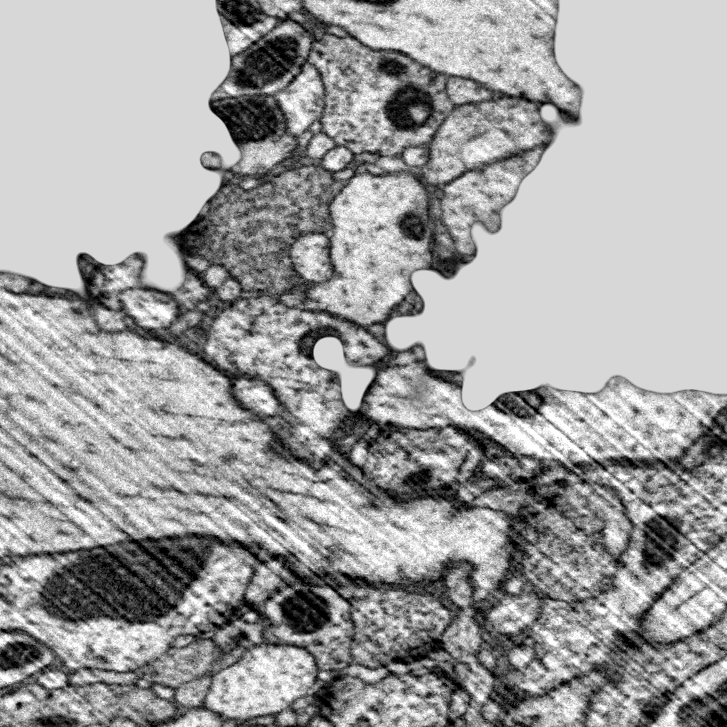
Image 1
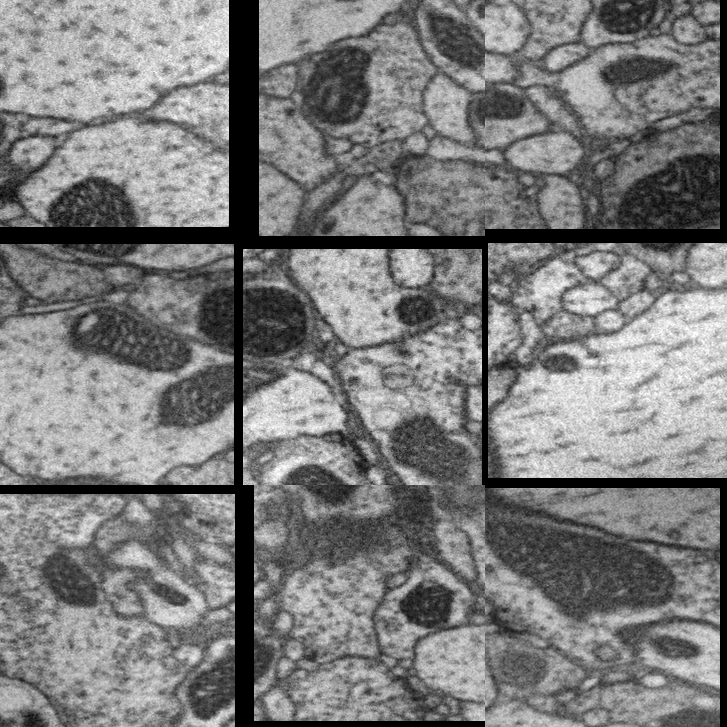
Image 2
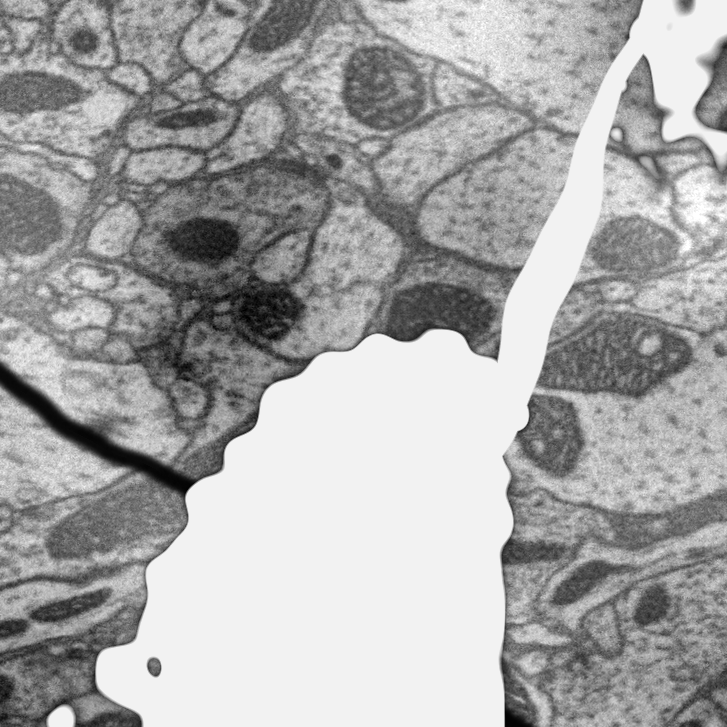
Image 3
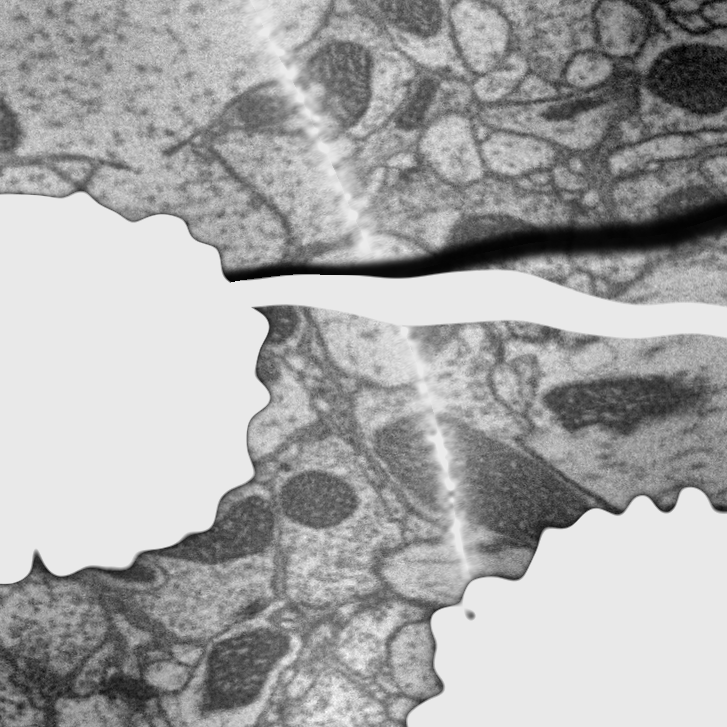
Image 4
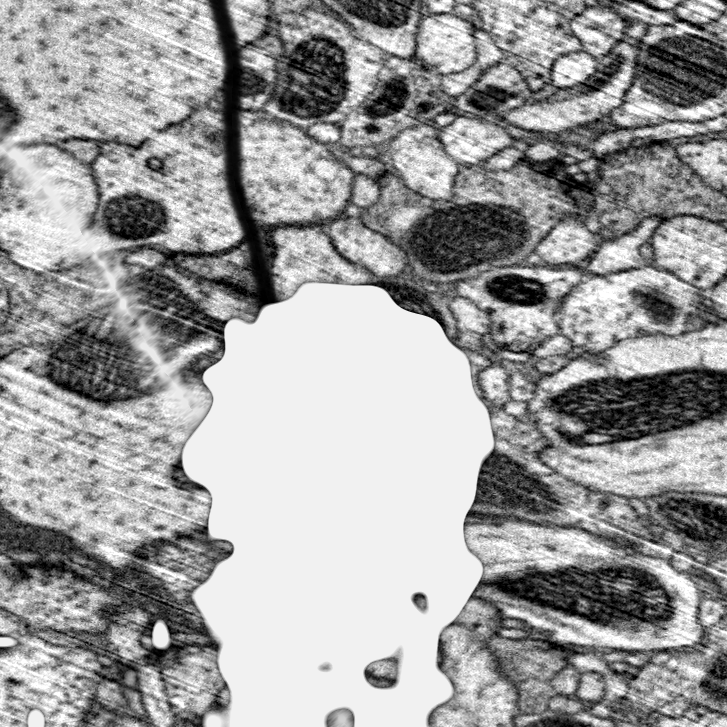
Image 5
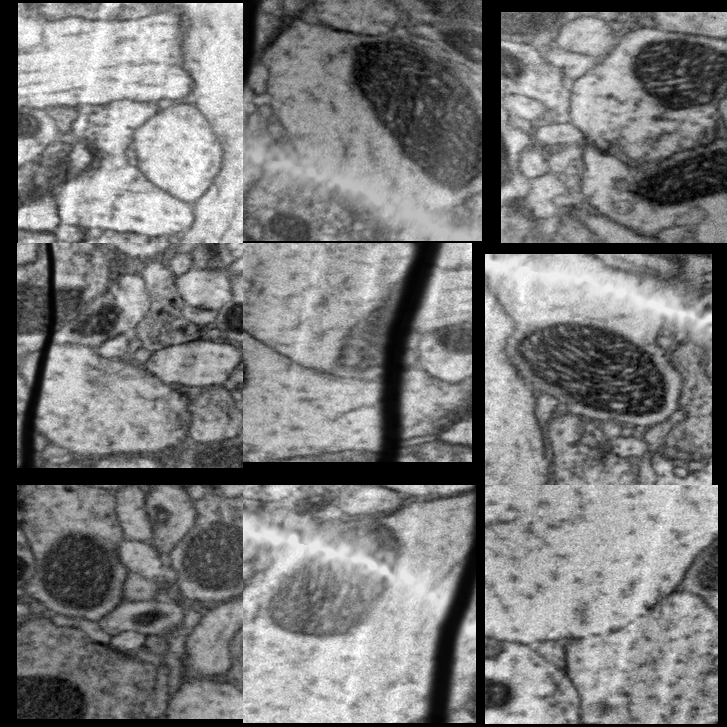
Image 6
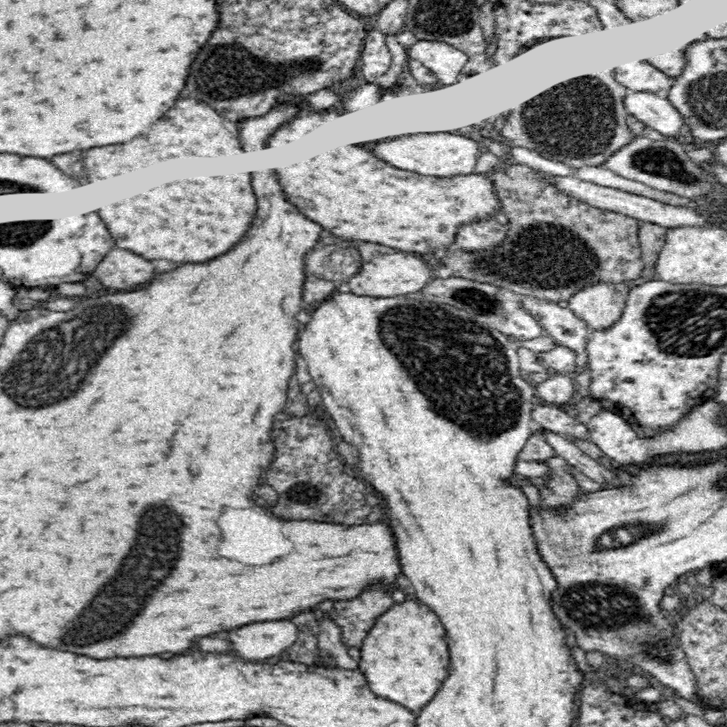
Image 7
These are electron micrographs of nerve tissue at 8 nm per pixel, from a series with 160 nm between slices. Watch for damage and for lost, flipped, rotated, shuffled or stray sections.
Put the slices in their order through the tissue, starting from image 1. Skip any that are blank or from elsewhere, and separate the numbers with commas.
1, 2, 3, 4, 5, 6, 7

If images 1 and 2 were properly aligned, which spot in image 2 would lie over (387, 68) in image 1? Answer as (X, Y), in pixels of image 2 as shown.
(356, 61)

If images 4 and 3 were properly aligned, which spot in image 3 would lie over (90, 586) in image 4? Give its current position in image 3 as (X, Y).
(639, 588)

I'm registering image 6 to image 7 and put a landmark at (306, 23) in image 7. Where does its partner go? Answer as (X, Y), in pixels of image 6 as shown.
(66, 256)

